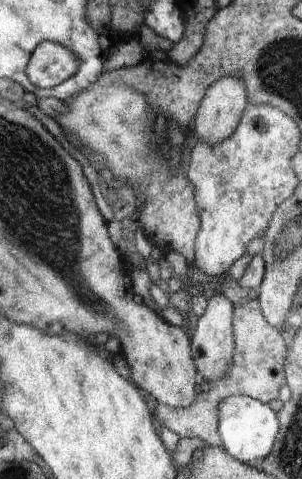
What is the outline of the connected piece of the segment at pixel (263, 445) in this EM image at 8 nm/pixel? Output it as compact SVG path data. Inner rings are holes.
M248 396L224 398L218 404L218 431L222 447L239 462L255 463L266 458L274 448L279 430L277 413L269 404L263 404Z

